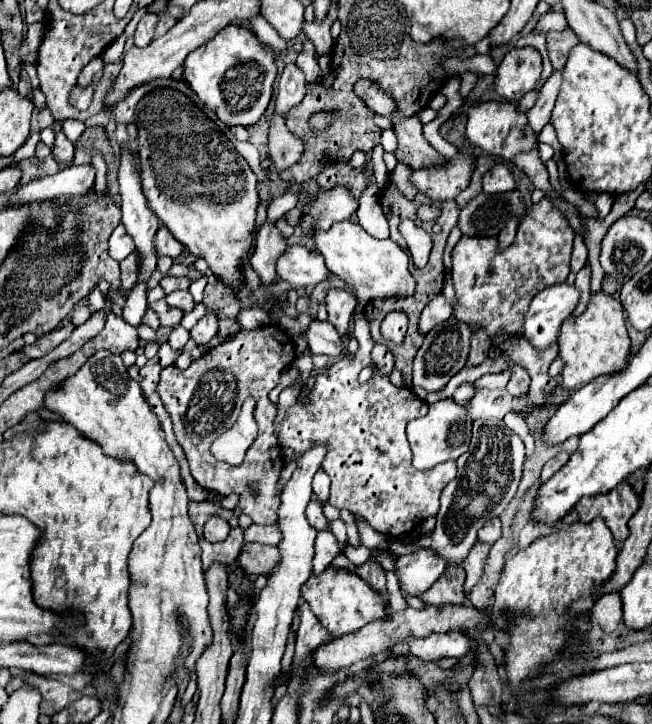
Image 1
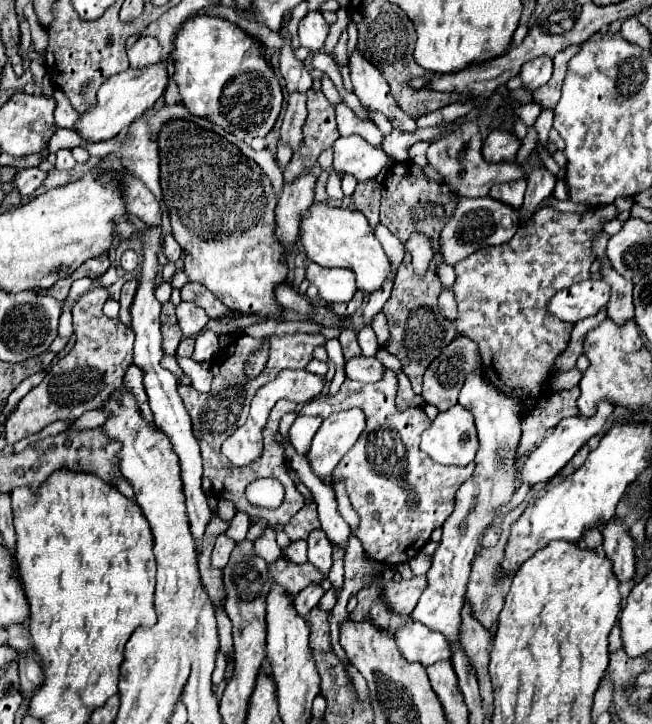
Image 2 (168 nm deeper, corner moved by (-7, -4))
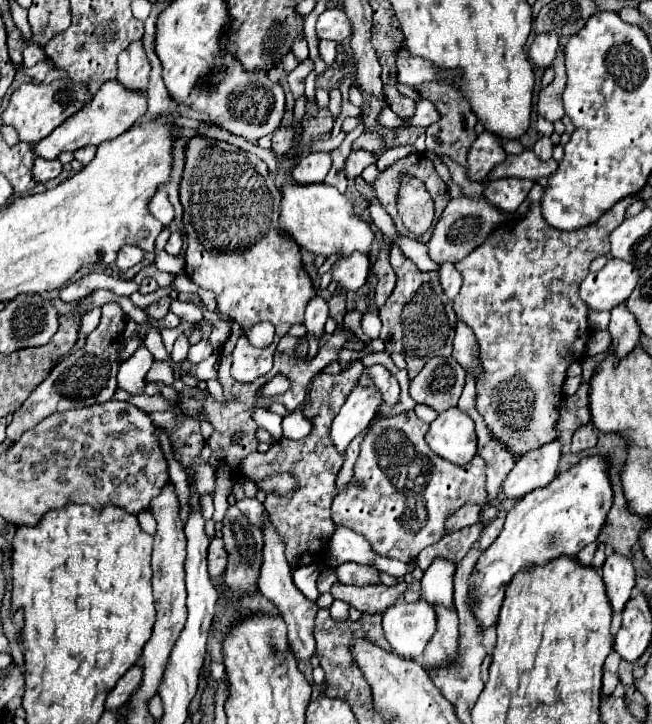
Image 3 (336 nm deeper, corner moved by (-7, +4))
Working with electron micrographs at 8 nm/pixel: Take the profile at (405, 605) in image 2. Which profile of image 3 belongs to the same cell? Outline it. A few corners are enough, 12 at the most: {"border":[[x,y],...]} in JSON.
{"border":[[337,583],[333,599],[361,613],[383,613],[403,599],[405,583],[369,587]]}

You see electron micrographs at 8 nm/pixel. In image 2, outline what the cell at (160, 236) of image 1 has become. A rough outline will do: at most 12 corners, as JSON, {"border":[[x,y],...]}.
{"border":[[171,233],[163,237],[163,253],[169,261],[181,257],[181,247]]}

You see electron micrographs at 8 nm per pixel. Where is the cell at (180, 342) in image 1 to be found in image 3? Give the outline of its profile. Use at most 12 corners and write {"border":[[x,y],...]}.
{"border":[[179,335],[171,361],[181,363],[187,359],[189,339]]}

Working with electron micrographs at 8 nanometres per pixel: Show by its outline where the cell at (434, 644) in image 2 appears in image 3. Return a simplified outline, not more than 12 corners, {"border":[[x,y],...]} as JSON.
{"border":[[393,603],[383,633],[393,651],[417,659],[435,633],[429,603]]}

